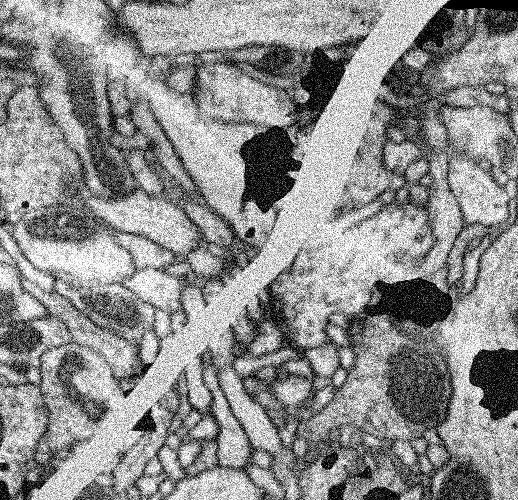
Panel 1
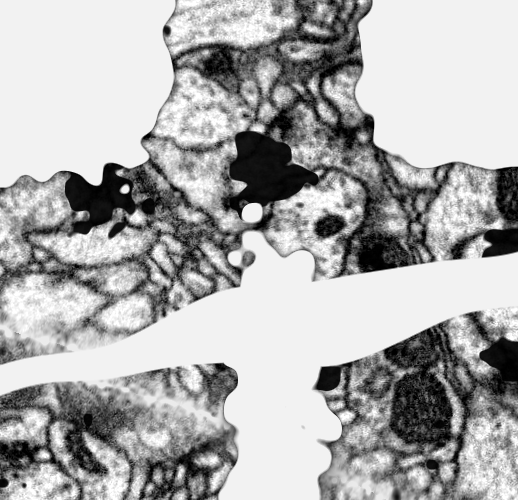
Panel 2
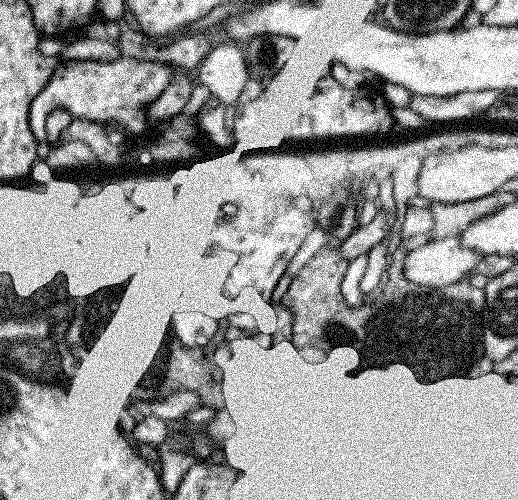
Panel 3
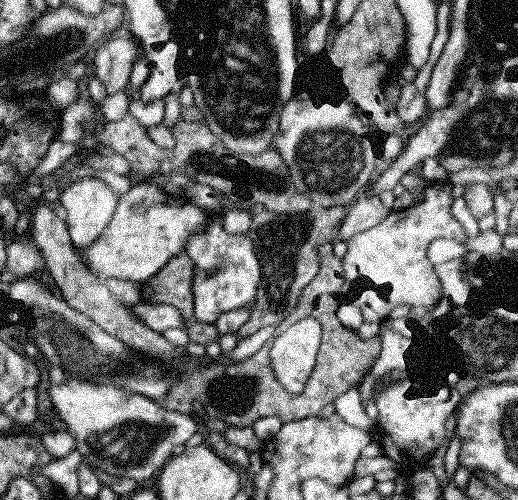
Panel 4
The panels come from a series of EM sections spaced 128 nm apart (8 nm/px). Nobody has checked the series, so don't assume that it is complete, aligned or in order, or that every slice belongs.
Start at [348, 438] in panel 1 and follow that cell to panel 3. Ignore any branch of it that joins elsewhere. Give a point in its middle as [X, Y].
[171, 409]

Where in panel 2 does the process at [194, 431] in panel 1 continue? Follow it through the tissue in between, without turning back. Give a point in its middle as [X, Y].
[206, 459]

